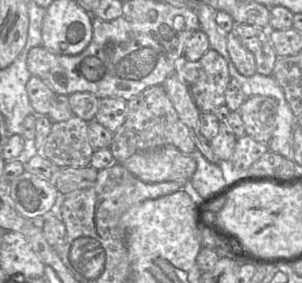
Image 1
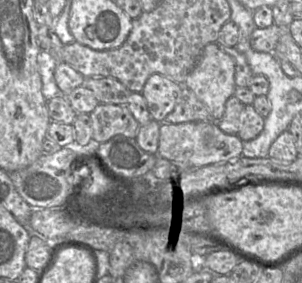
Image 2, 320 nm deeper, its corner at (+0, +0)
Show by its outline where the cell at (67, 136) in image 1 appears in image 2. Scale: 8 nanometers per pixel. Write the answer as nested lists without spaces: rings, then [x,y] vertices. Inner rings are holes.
[[[100,103],[89,113],[93,135],[92,139],[103,143],[115,136],[135,138],[140,124],[126,105]]]

